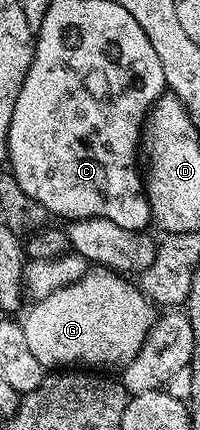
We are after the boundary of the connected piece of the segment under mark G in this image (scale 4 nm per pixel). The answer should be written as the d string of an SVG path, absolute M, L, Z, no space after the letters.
M94 268L52 296L37 299L21 319L28 352L44 368L124 368L140 352L156 321L155 303L129 280L121 273Z

